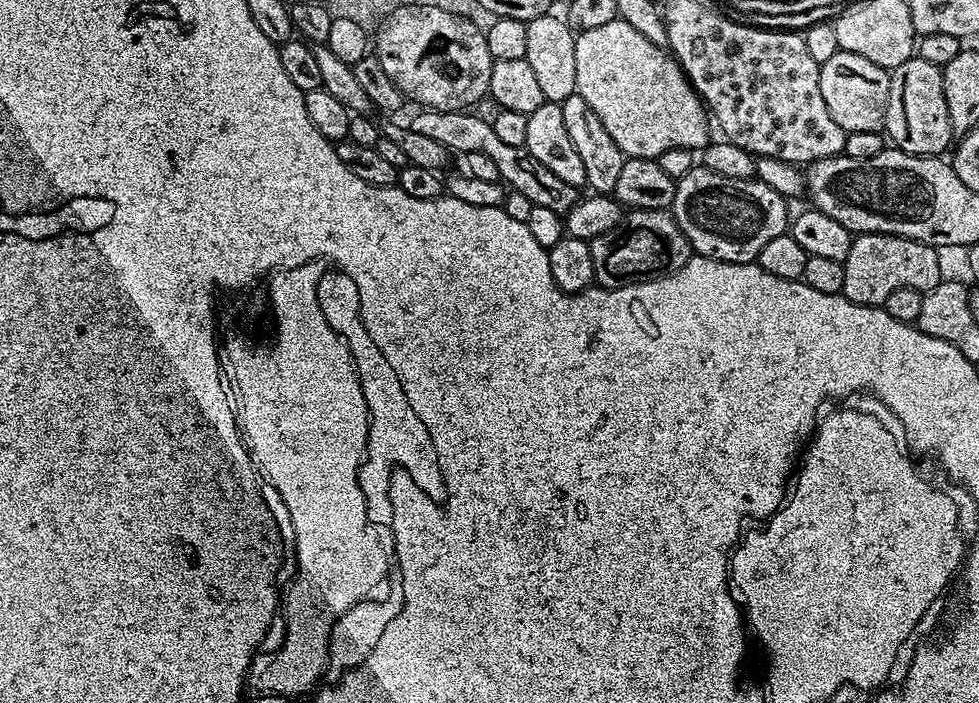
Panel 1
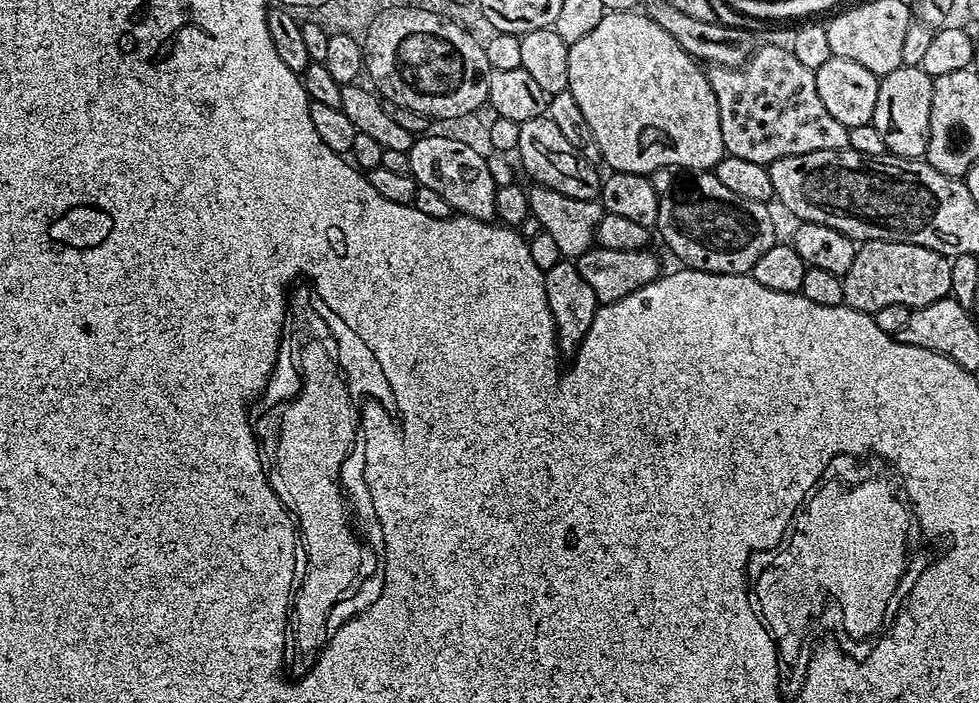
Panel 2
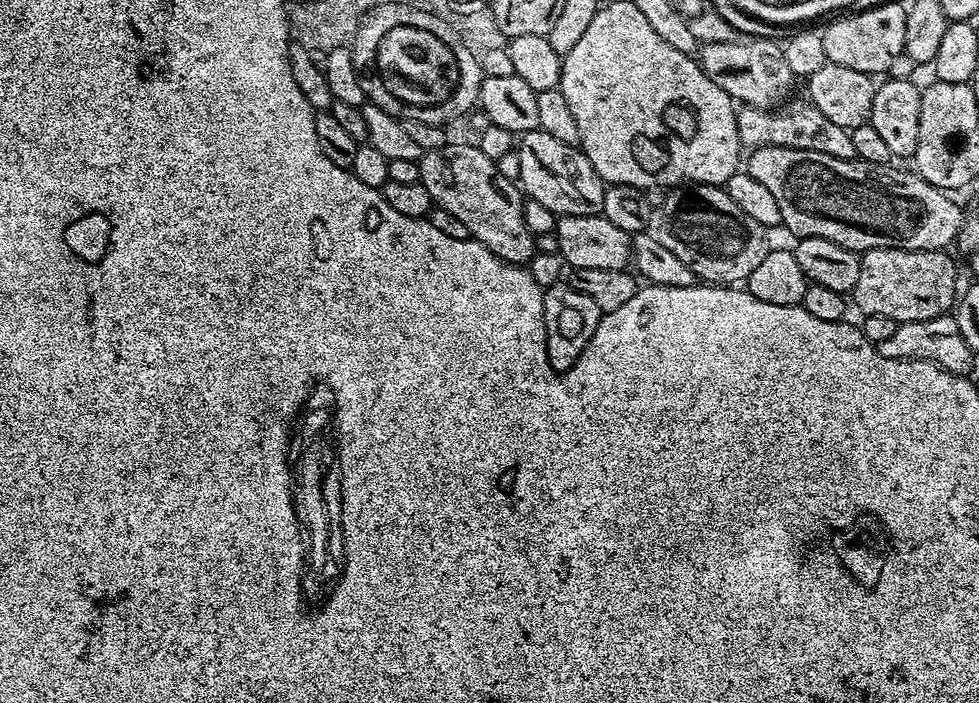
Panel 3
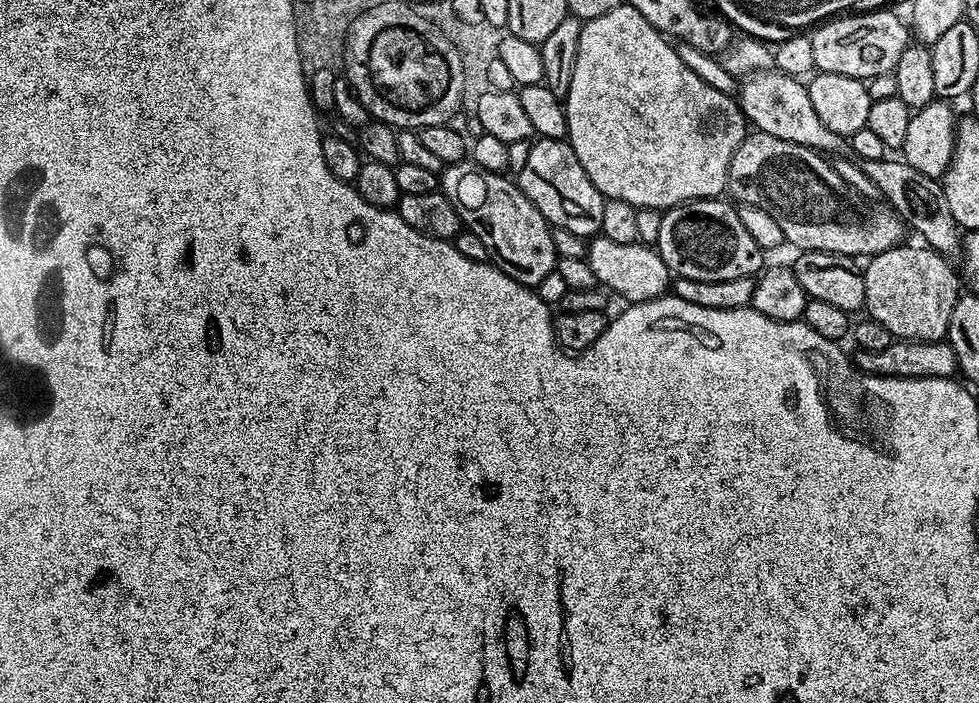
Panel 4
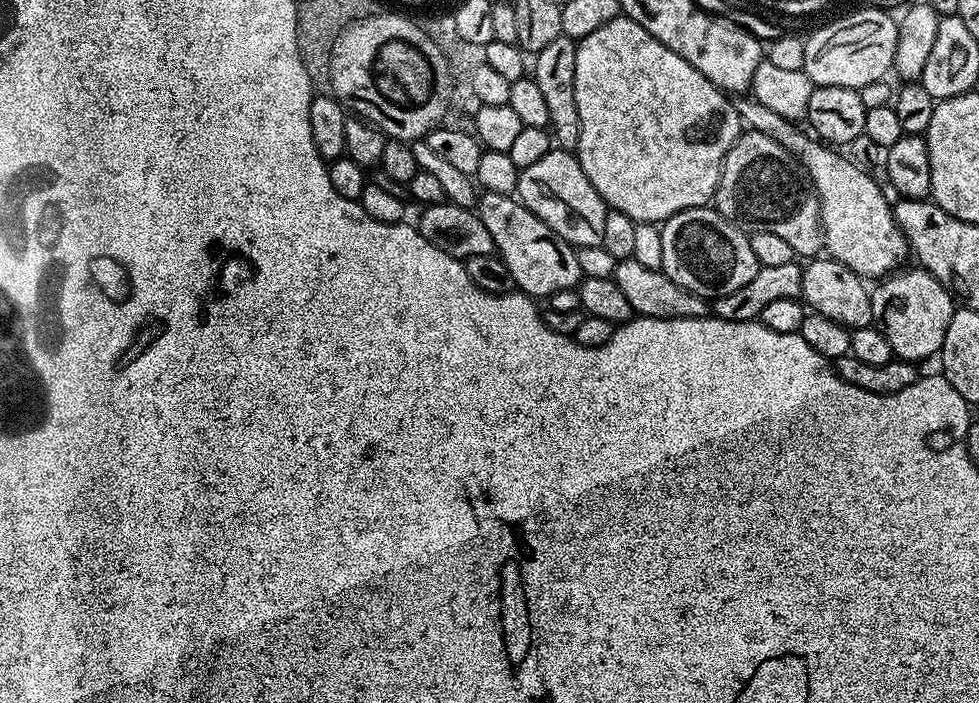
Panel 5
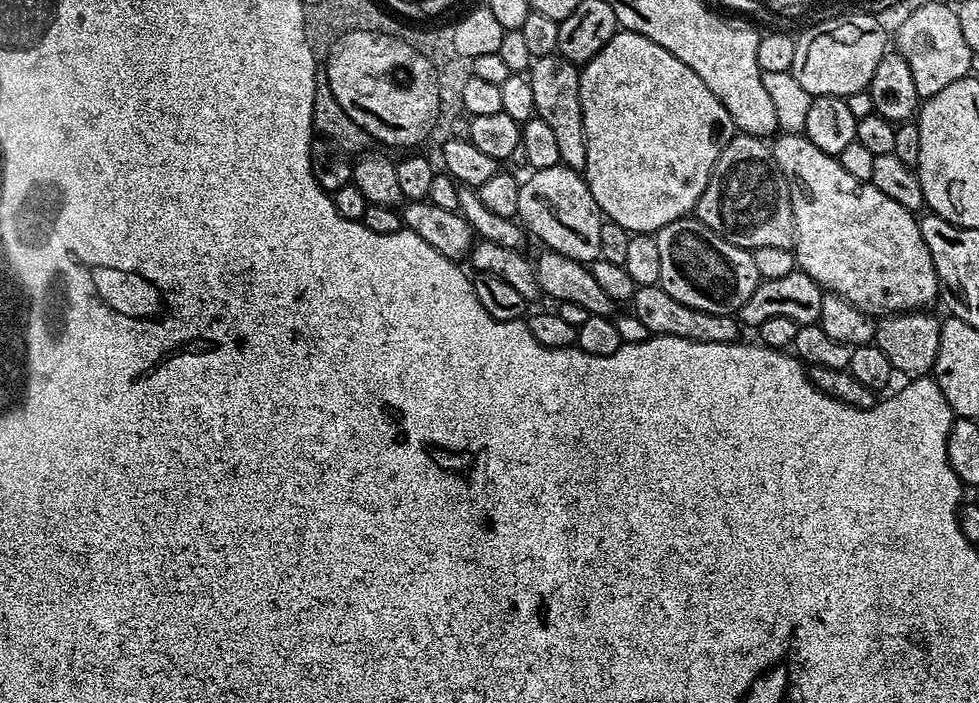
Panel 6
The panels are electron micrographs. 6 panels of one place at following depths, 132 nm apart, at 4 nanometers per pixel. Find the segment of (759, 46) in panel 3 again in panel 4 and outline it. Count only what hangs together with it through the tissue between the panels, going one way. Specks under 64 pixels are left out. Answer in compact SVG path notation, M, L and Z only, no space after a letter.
M777 70L754 72L751 76L743 77L738 88L738 103L745 121L757 132L774 134L774 138L812 148L821 154L837 152L835 155L840 158L849 155L849 141L834 134L834 130L830 130L830 126L824 125L822 118L818 118L810 102L807 83L803 79Z

